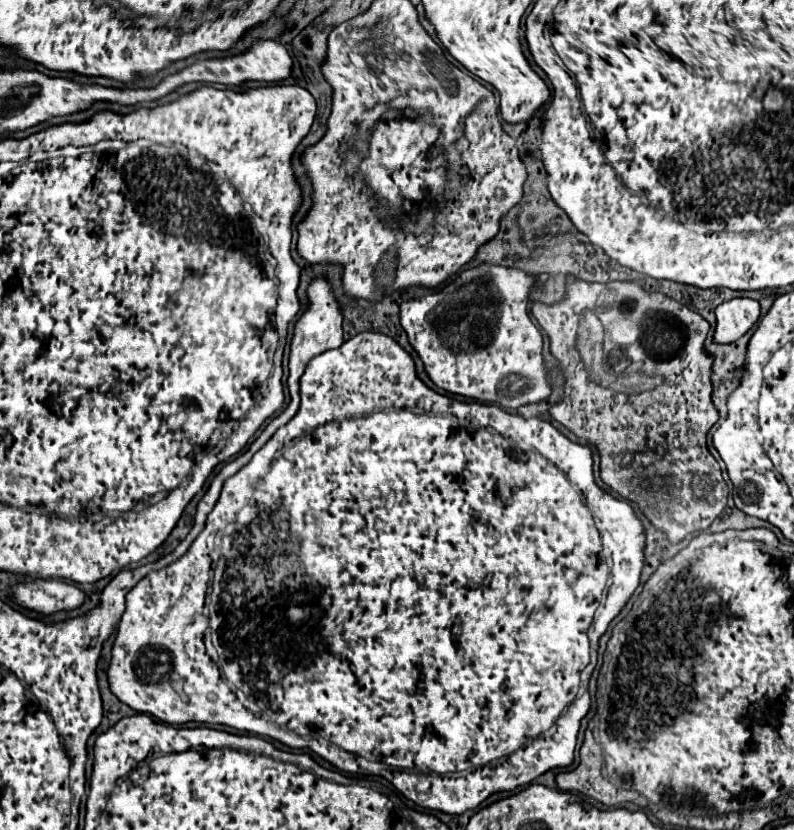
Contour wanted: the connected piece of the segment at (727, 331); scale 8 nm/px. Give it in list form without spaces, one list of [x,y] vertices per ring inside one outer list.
[[[731,298],[715,308],[715,342],[729,344],[741,338],[759,320],[759,302],[751,298]]]

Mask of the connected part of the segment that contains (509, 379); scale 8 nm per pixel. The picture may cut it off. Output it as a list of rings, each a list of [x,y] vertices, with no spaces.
[[[513,268],[465,270],[439,294],[401,304],[401,326],[435,386],[479,402],[519,408],[551,394],[543,368],[543,336],[531,322],[527,302],[535,278]]]

